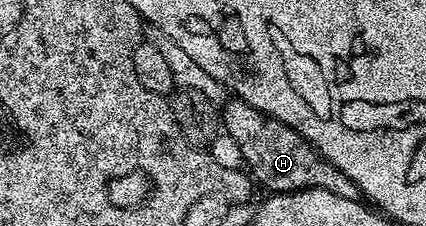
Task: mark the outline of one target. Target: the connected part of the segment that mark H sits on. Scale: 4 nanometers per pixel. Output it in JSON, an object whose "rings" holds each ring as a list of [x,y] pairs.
{"rings":[[[229,98],[222,108],[222,127],[227,135],[234,137],[238,149],[242,149],[244,167],[250,172],[251,178],[259,186],[261,183],[269,187],[269,192],[330,189],[338,193],[338,197],[357,198],[356,186],[337,167],[326,162],[312,144],[290,129],[290,125],[254,109],[246,100]]]}

